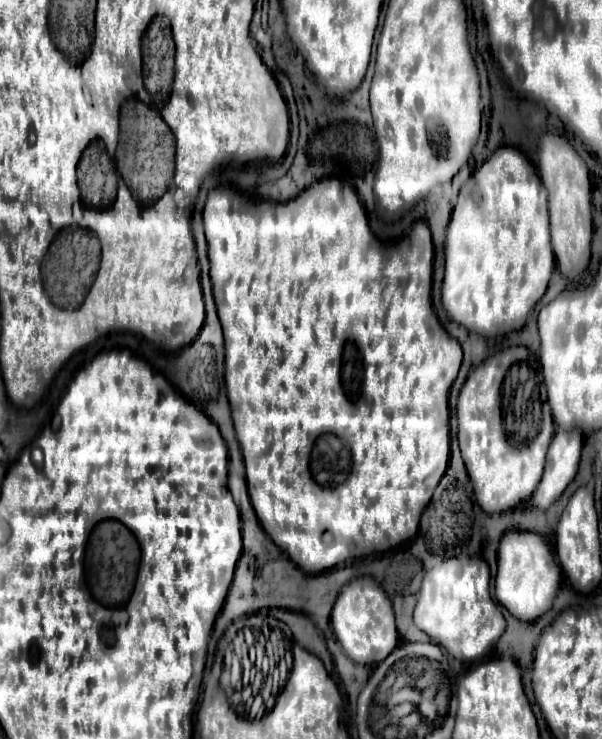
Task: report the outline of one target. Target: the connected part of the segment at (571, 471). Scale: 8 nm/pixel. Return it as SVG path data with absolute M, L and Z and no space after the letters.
M562 428L556 430L556 436L552 436L552 444L548 448L548 464L544 468L544 476L532 496L532 504L536 508L548 510L574 480L580 462L582 440L584 438L578 428L568 432Z

